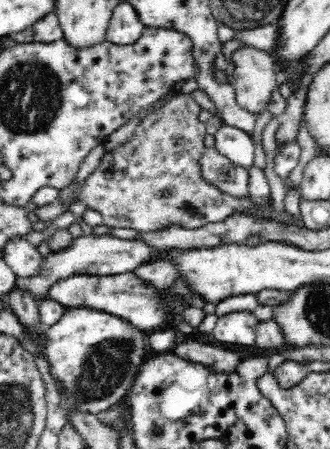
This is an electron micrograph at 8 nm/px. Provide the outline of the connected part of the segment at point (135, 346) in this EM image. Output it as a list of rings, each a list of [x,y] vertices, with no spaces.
[[[69,308],[54,325],[45,326],[45,353],[50,364],[50,373],[59,387],[58,406],[62,408],[66,421],[74,410],[91,415],[106,411],[114,403],[122,401],[129,391],[139,364],[147,351],[150,351],[146,336],[147,332],[135,328],[125,319],[92,308]]]

